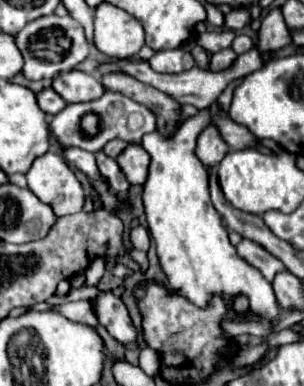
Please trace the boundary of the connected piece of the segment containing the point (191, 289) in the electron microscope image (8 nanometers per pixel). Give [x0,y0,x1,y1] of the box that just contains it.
[142,103,280,327]

